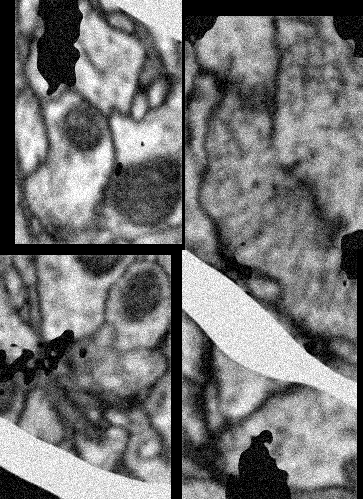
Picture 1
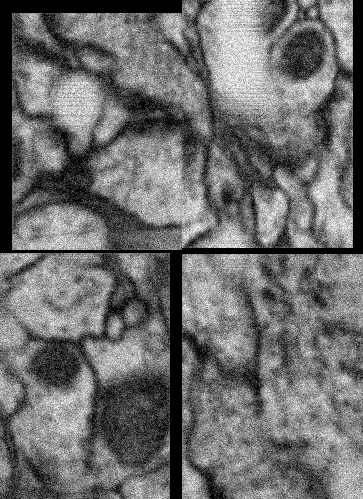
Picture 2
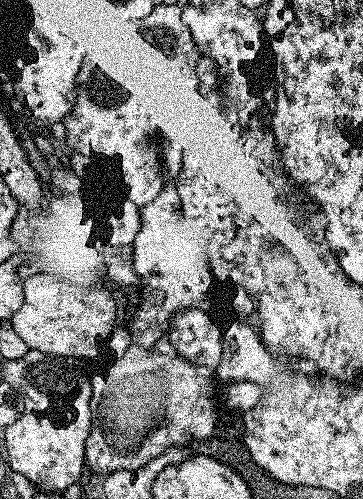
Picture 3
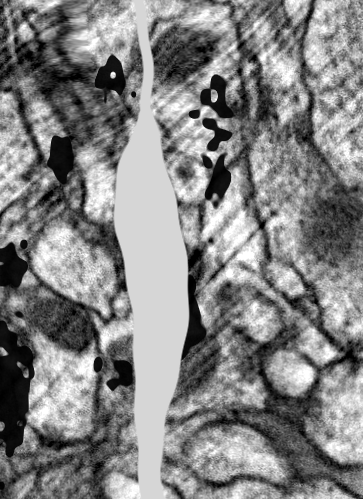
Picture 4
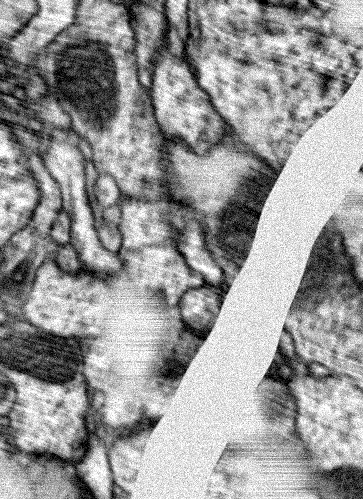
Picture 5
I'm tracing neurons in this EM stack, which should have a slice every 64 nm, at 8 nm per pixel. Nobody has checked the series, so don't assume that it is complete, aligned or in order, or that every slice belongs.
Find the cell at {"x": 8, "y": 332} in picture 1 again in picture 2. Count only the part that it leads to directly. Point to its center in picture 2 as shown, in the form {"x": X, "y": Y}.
{"x": 187, "y": 89}

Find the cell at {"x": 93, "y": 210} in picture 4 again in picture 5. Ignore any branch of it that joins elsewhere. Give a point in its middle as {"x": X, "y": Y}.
{"x": 65, "y": 159}

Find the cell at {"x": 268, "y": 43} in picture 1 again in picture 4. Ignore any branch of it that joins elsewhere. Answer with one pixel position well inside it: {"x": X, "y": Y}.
{"x": 267, "y": 34}

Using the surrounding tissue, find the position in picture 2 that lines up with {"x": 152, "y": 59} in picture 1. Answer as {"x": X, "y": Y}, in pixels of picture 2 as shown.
{"x": 124, "y": 284}

